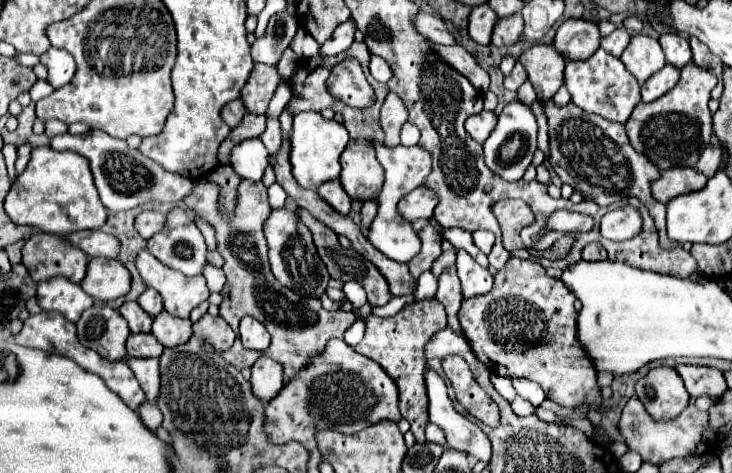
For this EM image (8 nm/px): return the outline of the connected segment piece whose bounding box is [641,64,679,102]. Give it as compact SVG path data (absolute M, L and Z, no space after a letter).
M665 64L657 74L653 74L641 88L643 102L653 102L661 98L665 92L669 92L679 82L679 68L673 68L671 64Z

